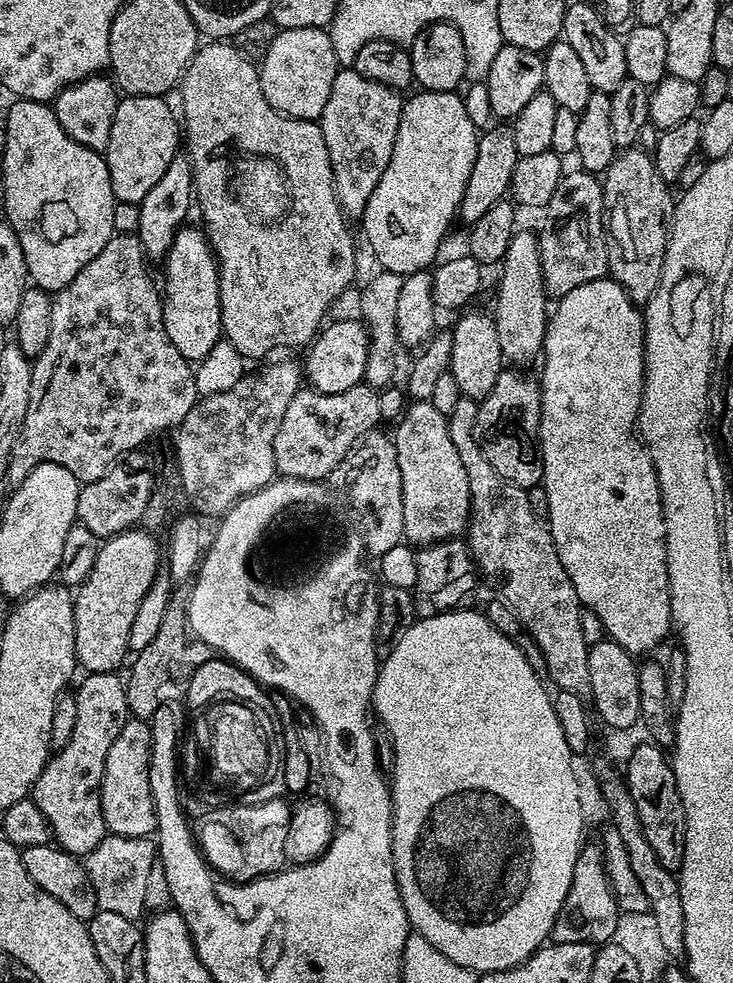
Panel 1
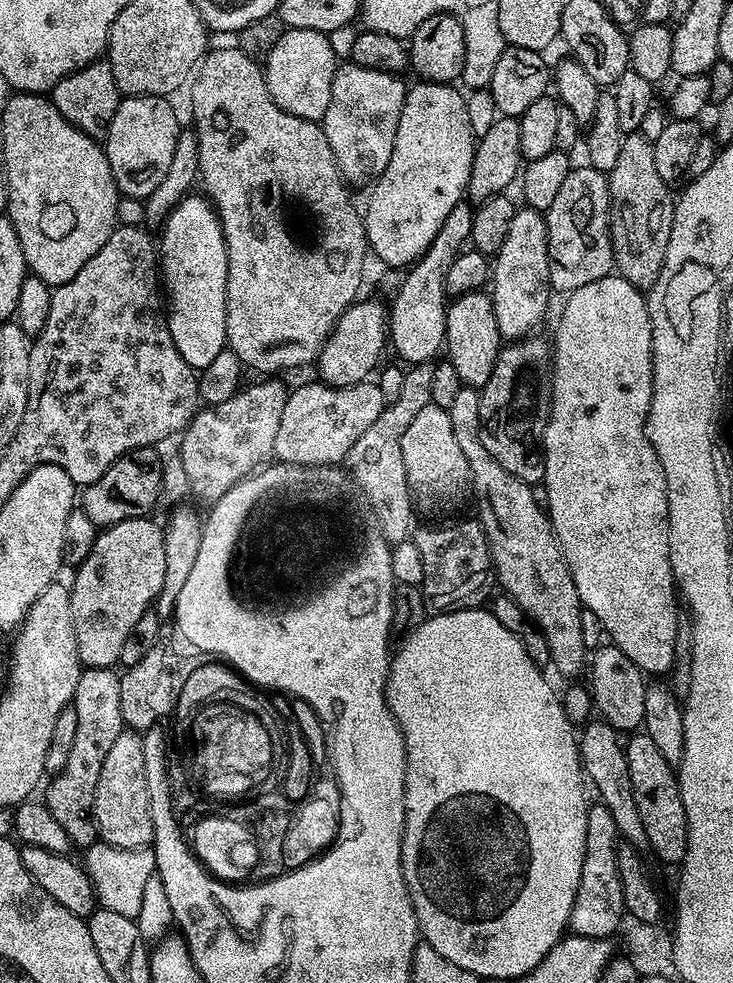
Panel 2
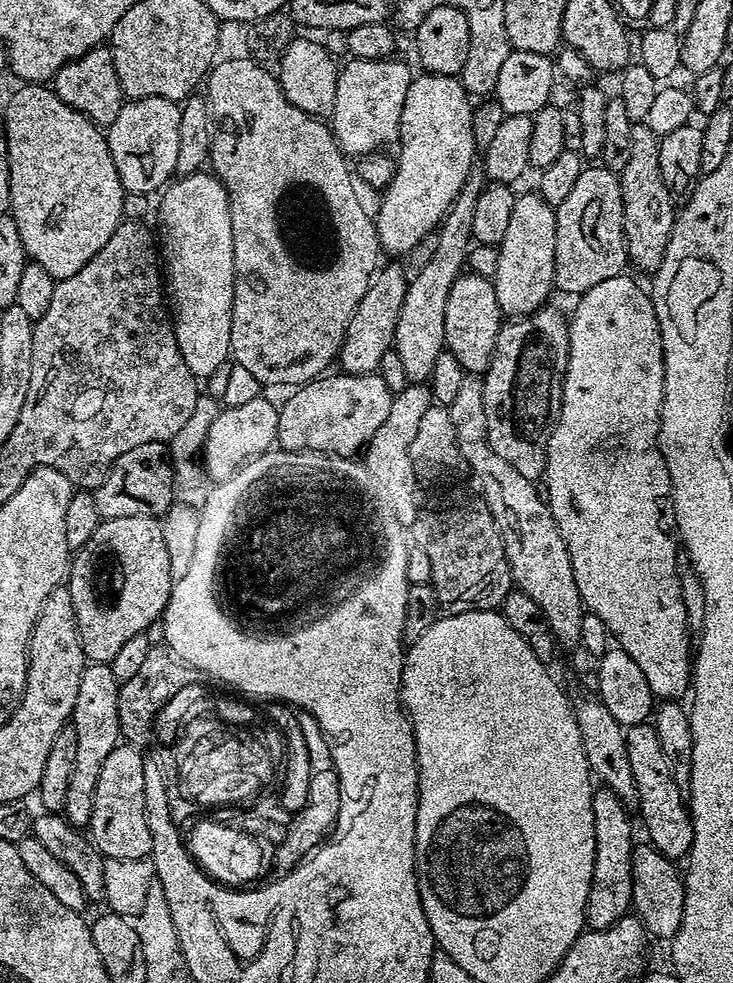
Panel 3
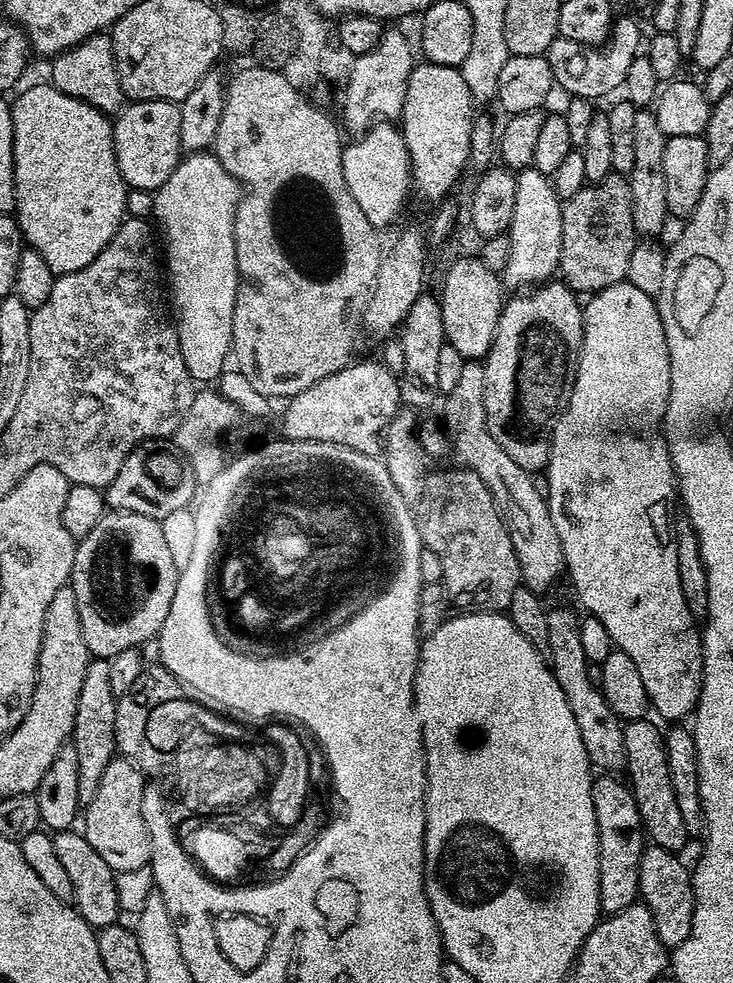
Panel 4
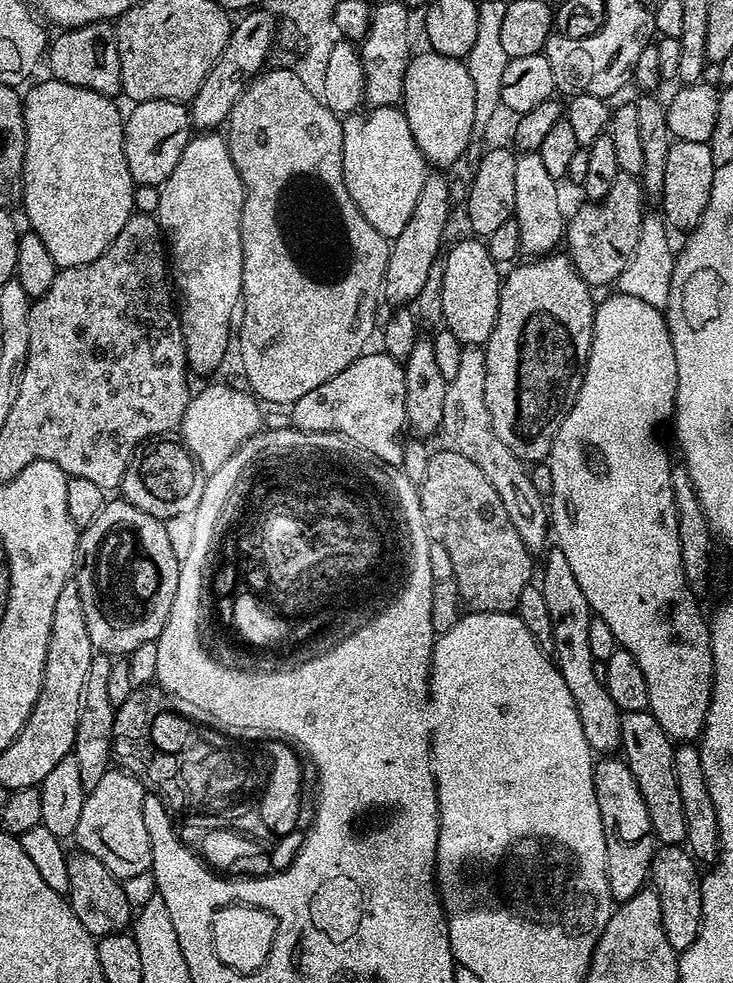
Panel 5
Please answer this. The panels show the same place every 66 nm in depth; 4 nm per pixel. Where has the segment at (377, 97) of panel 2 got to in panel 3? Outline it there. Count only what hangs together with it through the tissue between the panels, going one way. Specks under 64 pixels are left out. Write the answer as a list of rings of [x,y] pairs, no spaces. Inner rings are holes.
[[[349,59],[348,65],[339,69],[330,127],[345,157],[369,157],[384,150],[387,144],[395,145],[399,141],[402,106],[414,72],[396,59]]]

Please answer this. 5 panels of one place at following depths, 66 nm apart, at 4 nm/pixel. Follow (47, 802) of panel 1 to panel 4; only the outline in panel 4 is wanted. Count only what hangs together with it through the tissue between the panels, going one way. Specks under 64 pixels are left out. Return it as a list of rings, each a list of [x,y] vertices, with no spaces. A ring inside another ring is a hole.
[[[104,658],[89,659],[86,666],[86,678],[82,678],[82,694],[78,694],[78,710],[74,714],[74,726],[70,742],[78,750],[78,790],[76,797],[81,805],[87,806],[98,790],[98,781],[102,778],[106,766],[117,755],[114,738],[114,710],[117,696],[110,690],[110,666]]]

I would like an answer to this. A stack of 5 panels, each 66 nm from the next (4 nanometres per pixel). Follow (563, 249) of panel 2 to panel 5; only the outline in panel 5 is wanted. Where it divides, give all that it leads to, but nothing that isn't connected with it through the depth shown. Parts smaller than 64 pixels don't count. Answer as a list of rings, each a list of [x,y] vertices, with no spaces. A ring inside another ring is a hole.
[[[620,171],[606,198],[585,203],[586,206],[569,217],[564,239],[566,252],[589,287],[613,285],[629,264],[646,215],[644,199],[646,196],[639,179]]]

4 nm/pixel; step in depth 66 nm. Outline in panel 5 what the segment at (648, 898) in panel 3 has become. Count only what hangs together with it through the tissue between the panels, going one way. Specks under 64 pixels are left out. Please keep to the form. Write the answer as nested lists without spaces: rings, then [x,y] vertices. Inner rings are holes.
[[[679,844],[657,847],[652,856],[650,884],[656,889],[662,902],[662,926],[666,930],[666,942],[670,942],[670,946],[678,954],[685,952],[692,945],[694,938],[698,938],[698,930],[702,926],[701,879],[701,869],[687,847]]]

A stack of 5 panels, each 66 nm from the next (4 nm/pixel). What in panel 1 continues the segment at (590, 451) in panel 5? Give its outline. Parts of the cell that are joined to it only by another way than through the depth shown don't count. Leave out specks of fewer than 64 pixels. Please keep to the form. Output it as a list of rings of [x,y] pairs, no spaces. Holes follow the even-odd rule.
[[[603,278],[596,281],[586,282],[585,285],[578,286],[577,289],[571,290],[570,293],[557,299],[554,307],[551,309],[548,317],[548,329],[546,330],[546,338],[544,339],[544,351],[542,353],[542,361],[544,360],[544,369],[538,372],[540,382],[540,456],[544,460],[544,479],[542,485],[546,490],[546,498],[549,502],[549,510],[546,517],[547,527],[552,533],[552,541],[558,550],[558,558],[562,562],[562,566],[566,570],[566,574],[570,578],[570,582],[574,582],[574,590],[578,594],[581,605],[584,608],[594,610],[594,614],[598,614],[598,618],[602,622],[607,639],[614,641],[618,646],[622,646],[628,652],[631,652],[633,657],[640,658],[645,654],[652,654],[652,651],[663,642],[668,636],[668,631],[674,628],[672,623],[672,607],[670,606],[670,586],[668,585],[668,575],[666,574],[666,522],[664,521],[664,507],[662,506],[662,498],[660,497],[660,487],[658,486],[658,478],[656,471],[652,465],[652,459],[648,457],[648,452],[644,448],[644,441],[640,439],[636,431],[638,421],[640,419],[640,403],[642,402],[642,390],[644,389],[644,318],[641,309],[632,303],[631,298],[622,290],[622,286],[618,286],[615,280],[611,278]]]

